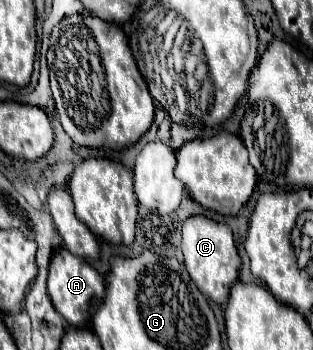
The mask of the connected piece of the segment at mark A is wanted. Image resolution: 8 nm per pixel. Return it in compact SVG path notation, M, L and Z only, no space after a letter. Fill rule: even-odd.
M58 249L48 269L48 295L56 311L74 327L88 325L92 317L92 301L104 297L104 277L90 267L84 259L72 255L66 249Z

